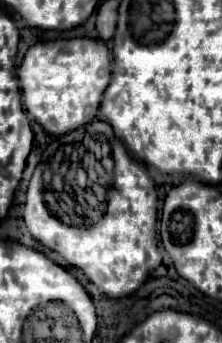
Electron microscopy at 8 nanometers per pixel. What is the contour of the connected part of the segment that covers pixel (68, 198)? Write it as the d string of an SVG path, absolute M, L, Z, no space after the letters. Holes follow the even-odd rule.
M92 122L52 140L52 144L48 144L48 148L42 152L40 164L34 170L24 204L24 222L28 232L38 242L66 258L70 266L82 270L84 276L110 298L122 298L136 292L146 282L150 272L160 266L162 254L156 244L156 218L158 198L148 170L128 154L106 122ZM112 184L114 190L108 196L106 206L106 192L112 188Z

